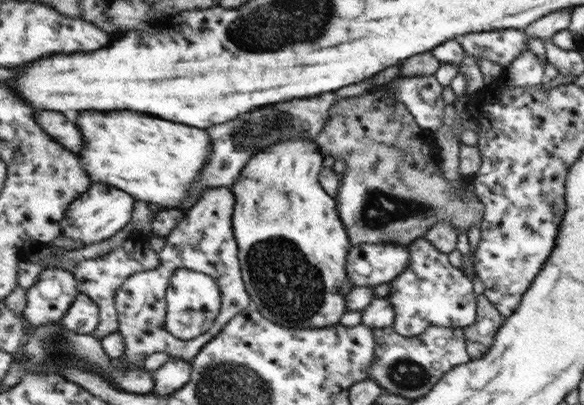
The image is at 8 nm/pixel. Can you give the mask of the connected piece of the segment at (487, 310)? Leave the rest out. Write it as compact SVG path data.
M484 293L481 296L476 295L476 305L479 306L481 318L477 318L477 322L464 328L468 338L468 353L474 359L481 358L492 348L498 330L506 321L506 317Z

